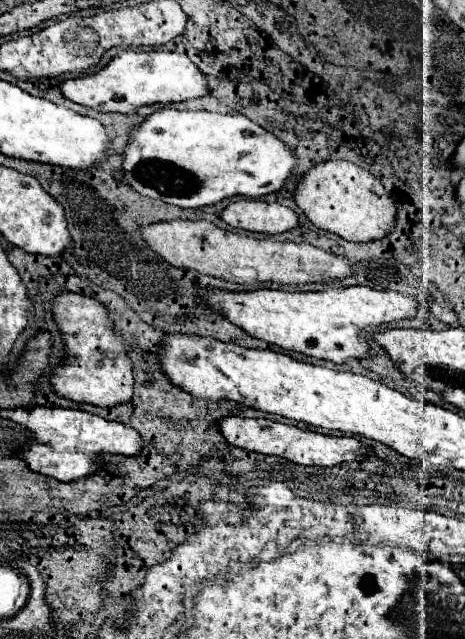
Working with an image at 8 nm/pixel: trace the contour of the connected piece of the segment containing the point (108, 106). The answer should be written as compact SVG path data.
M118 52L102 70L80 78L64 80L60 86L64 98L98 112L134 112L146 104L168 104L208 94L206 76L186 54L176 52Z

